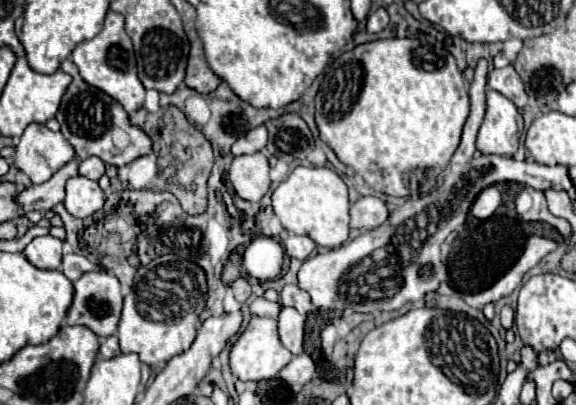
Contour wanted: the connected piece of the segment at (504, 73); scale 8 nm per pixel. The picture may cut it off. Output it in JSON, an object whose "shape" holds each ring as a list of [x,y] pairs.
{"shape":[[[508,65],[504,69],[492,69],[492,73],[488,77],[488,89],[494,89],[494,91],[502,93],[518,109],[522,109],[528,103],[528,95],[524,91],[522,79],[518,77],[518,73],[514,71],[512,65]]]}

